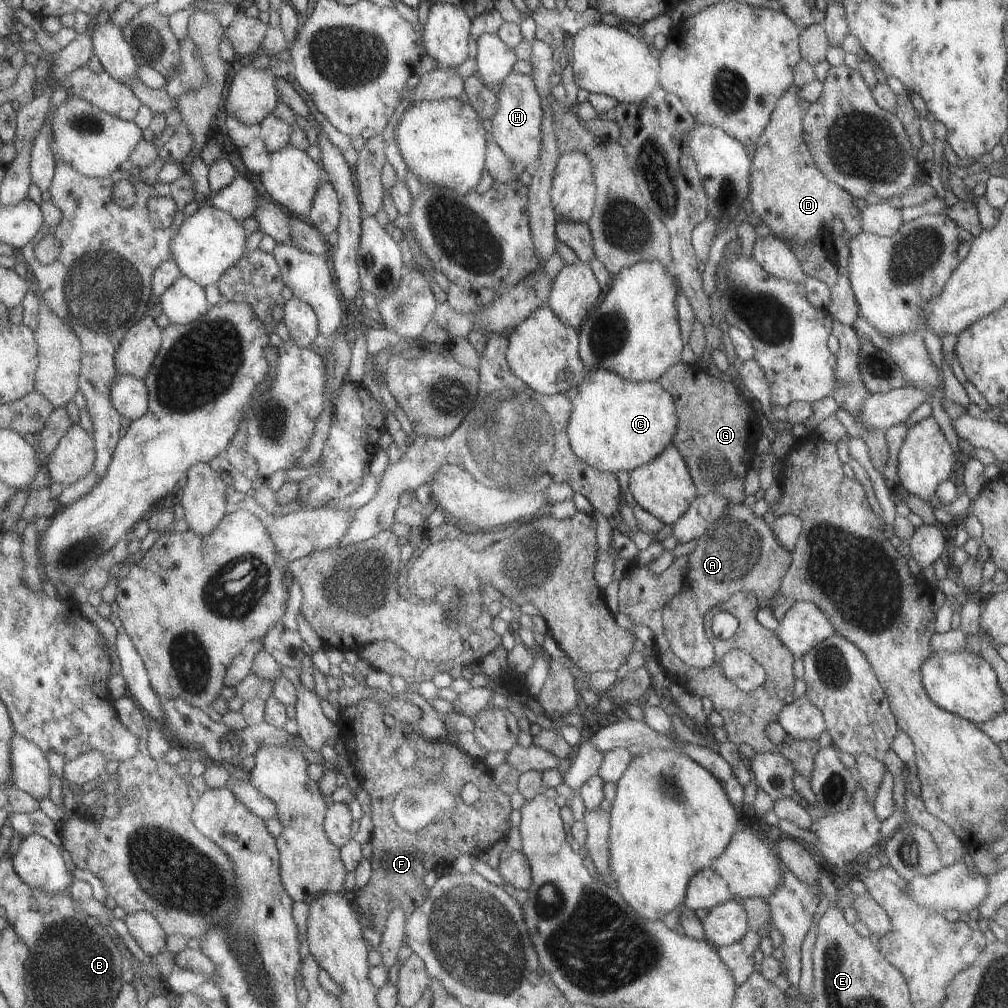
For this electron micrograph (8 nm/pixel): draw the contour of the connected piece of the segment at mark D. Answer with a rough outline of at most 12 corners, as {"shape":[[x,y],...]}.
{"shape":[[791,84],[750,157],[751,216],[793,246],[839,218],[854,198],[817,170]]}

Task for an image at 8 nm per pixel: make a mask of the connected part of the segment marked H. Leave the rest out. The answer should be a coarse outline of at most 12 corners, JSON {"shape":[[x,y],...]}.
{"shape":[[511,70],[494,91],[492,140],[531,170],[544,112],[529,75]]}

